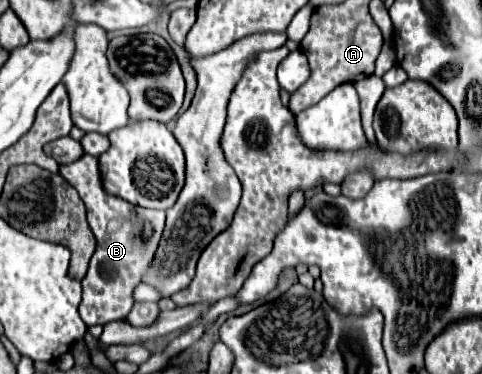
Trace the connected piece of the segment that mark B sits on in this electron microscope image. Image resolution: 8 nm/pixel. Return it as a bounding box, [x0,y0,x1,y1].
[60,155,166,327]

